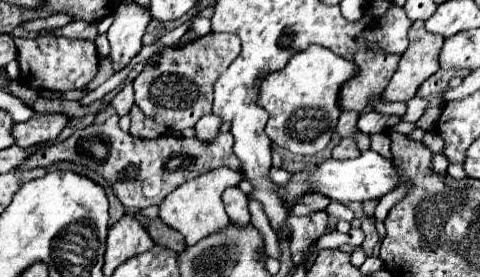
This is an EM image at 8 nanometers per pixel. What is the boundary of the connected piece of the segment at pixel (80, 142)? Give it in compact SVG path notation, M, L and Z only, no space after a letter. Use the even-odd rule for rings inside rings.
M118 115L108 117L104 123L92 123L86 129L74 131L66 141L52 143L34 153L28 161L22 163L24 169L36 167L50 167L58 161L72 161L82 163L88 169L98 171L114 189L114 195L120 199L124 209L144 209L150 205L160 205L162 199L180 187L182 183L212 171L216 167L228 167L240 171L240 161L232 151L232 133L220 133L212 143L202 143L198 139L184 139L184 137L156 137L156 139L140 139L120 131ZM160 171L160 199L154 191L156 177Z

